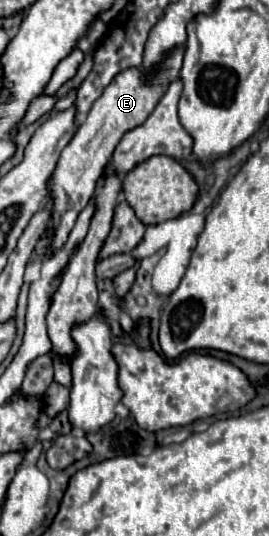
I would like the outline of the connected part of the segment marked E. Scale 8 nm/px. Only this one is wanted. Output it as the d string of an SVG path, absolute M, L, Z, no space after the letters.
M183 49L171 51L167 59L159 65L159 69L143 79L141 69L127 69L121 71L113 81L111 87L103 91L103 95L93 103L89 115L79 125L79 131L71 139L71 143L63 149L63 155L59 159L59 167L55 169L55 179L51 179L51 191L53 197L53 227L55 227L55 243L51 247L61 247L67 241L67 235L71 233L71 227L75 225L79 213L83 207L93 199L97 181L103 177L107 163L113 157L115 147L123 139L123 135L135 127L139 127L149 113L155 109L161 95L167 91L167 85L171 79L179 75L179 67L183 61Z

